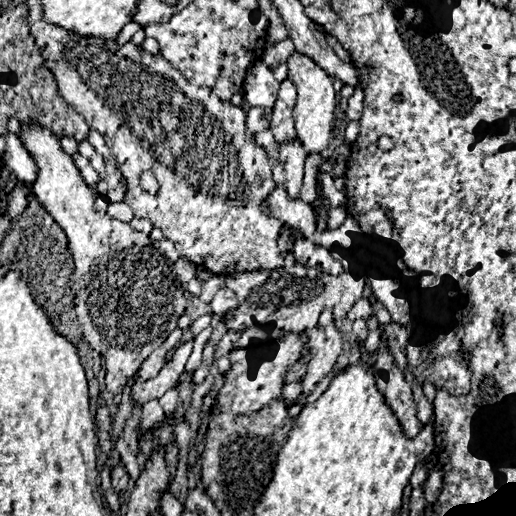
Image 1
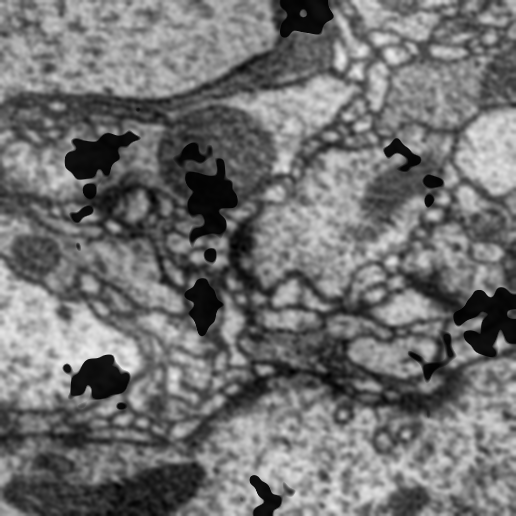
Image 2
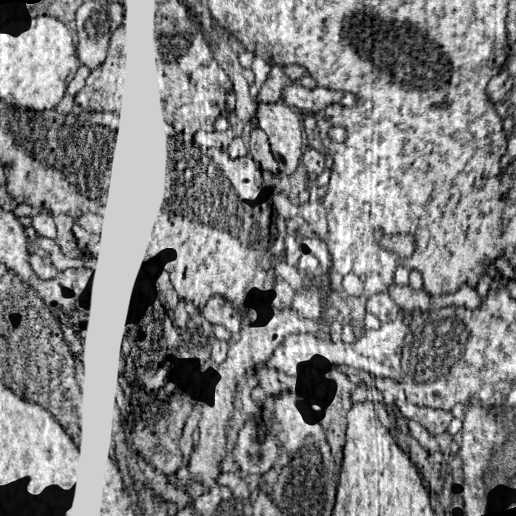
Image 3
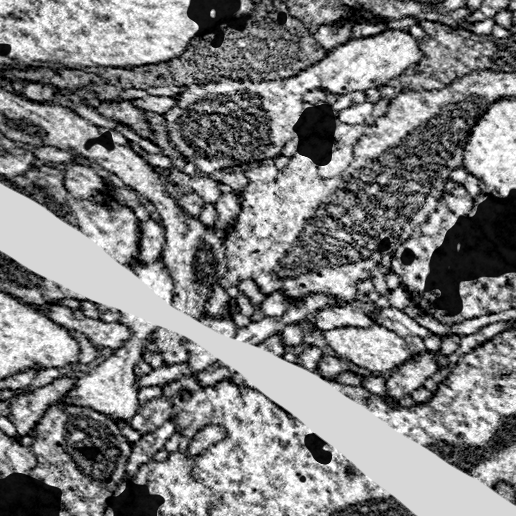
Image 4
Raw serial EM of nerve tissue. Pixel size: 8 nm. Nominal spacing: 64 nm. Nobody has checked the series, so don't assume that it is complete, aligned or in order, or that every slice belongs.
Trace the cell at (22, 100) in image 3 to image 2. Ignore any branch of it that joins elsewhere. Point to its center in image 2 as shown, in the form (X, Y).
(491, 152)

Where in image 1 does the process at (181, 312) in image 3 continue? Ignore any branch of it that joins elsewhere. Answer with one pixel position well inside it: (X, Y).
(186, 270)

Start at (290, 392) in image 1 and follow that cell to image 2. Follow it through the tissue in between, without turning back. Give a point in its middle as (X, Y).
(87, 283)

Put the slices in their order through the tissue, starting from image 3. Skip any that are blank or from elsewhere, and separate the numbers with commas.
3, 4, 1, 2

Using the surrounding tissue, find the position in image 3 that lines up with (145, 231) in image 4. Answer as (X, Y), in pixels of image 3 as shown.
(267, 381)

